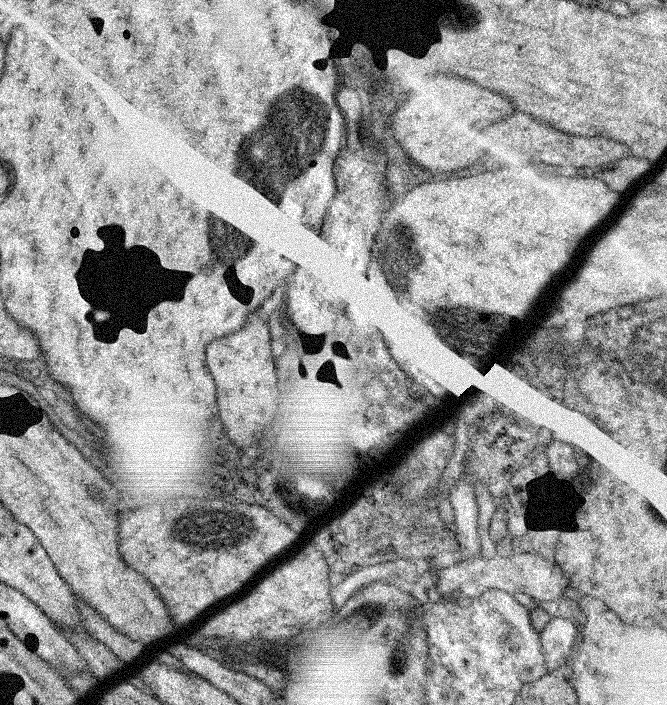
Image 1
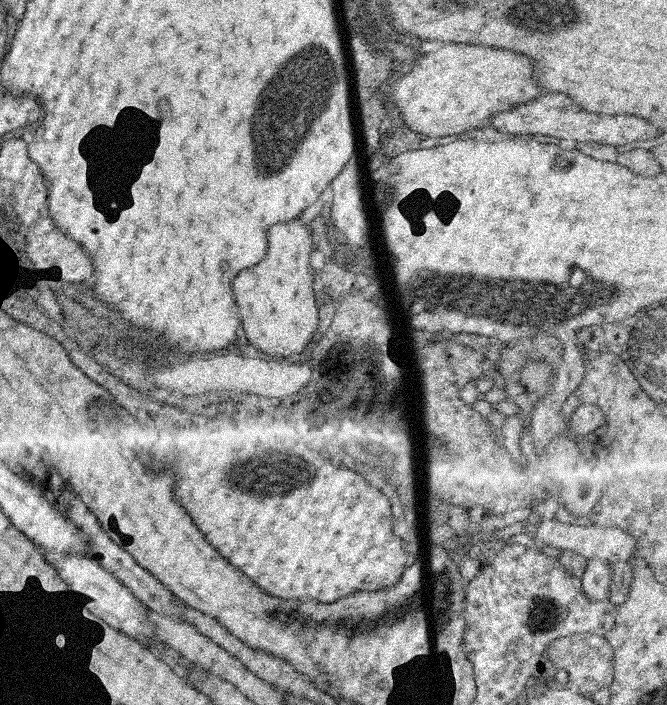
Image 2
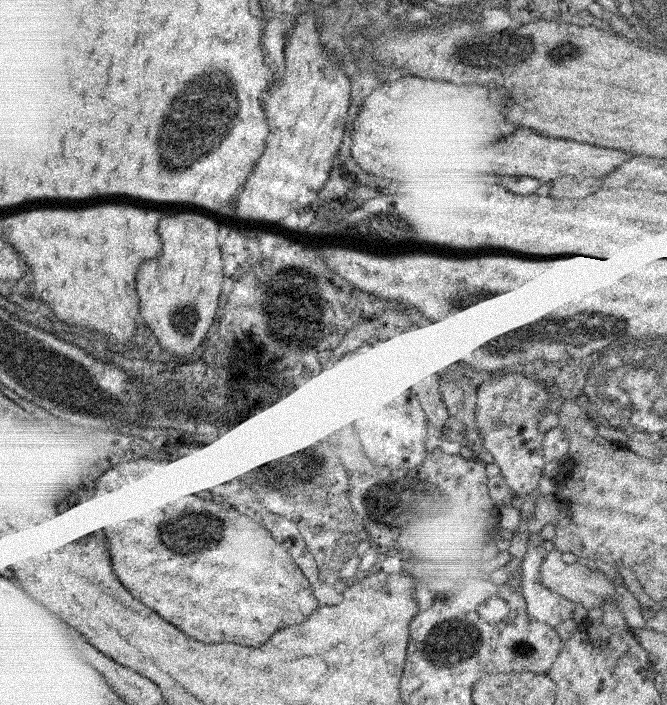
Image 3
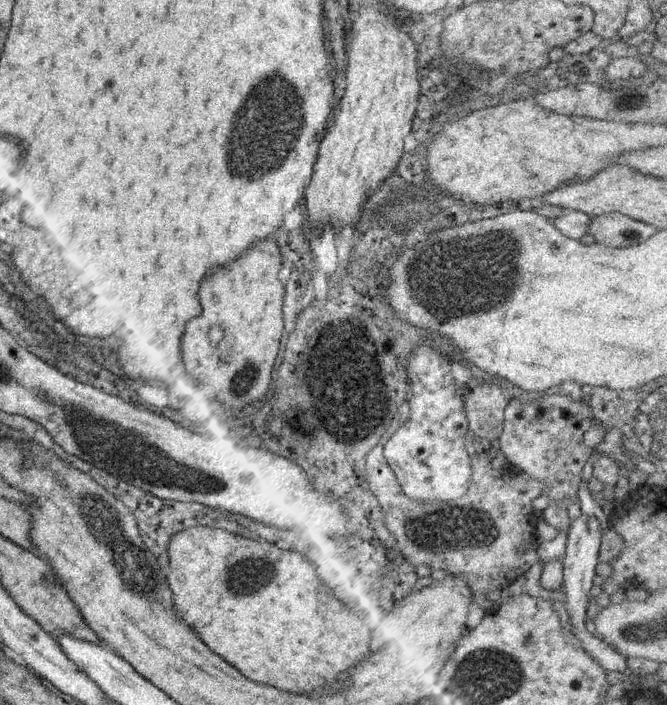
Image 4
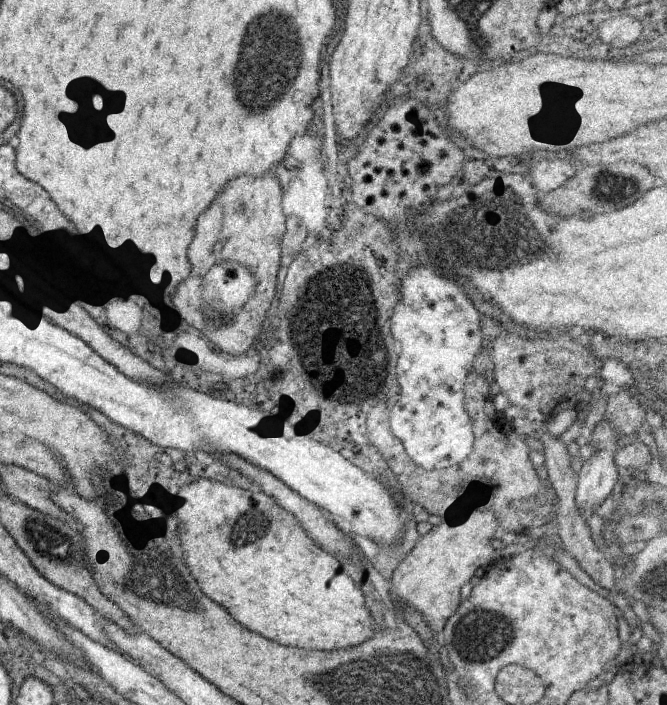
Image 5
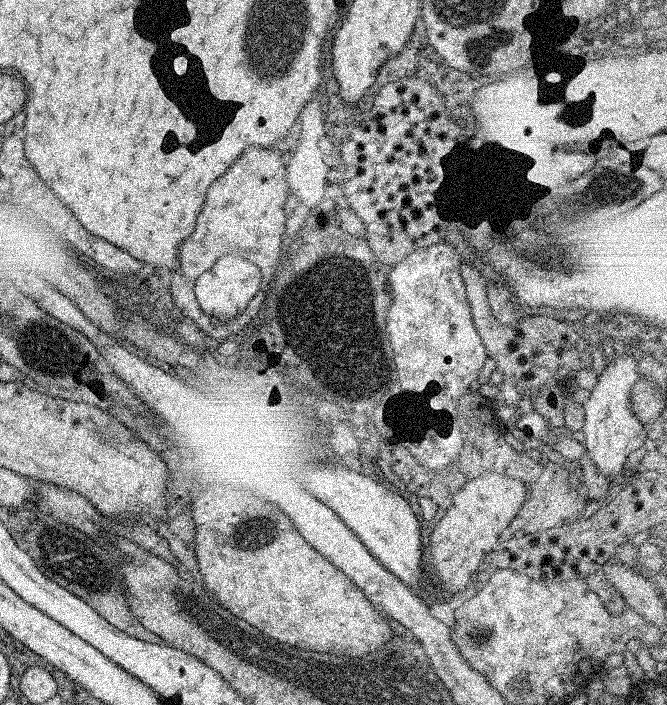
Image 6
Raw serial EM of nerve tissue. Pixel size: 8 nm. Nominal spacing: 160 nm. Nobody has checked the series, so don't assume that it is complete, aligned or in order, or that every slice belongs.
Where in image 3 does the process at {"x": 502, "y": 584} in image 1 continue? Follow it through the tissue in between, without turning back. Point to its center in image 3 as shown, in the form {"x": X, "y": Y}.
{"x": 583, "y": 585}

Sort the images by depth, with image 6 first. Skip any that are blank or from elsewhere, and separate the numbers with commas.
6, 5, 4, 3, 2, 1

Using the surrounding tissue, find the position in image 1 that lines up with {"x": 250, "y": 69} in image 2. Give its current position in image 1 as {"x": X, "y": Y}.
{"x": 227, "y": 102}

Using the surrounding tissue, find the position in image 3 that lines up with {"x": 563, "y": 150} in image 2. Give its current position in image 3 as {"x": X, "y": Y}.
{"x": 502, "y": 188}

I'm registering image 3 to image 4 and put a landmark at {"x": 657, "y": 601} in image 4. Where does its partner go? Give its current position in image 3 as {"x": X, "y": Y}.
{"x": 617, "y": 560}

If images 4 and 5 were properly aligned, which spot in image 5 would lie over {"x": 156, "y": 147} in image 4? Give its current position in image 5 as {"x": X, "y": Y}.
{"x": 151, "y": 108}

